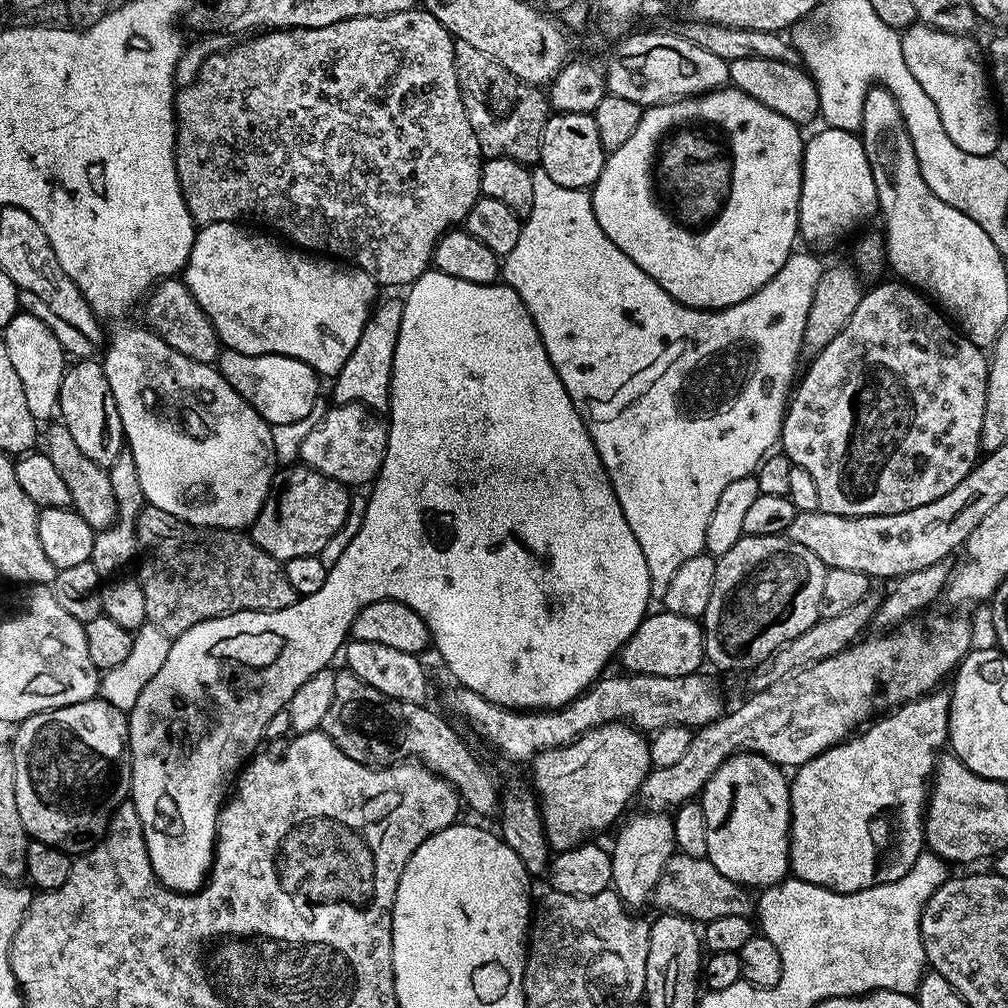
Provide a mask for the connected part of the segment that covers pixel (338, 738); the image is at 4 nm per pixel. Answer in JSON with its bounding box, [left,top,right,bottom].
[322,670,502,817]

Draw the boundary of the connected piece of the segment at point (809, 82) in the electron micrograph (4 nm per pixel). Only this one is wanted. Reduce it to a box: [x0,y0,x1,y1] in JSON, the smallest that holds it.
[728,58,819,126]

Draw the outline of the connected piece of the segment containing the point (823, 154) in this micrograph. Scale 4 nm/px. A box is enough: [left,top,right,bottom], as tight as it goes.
[799,127,877,249]

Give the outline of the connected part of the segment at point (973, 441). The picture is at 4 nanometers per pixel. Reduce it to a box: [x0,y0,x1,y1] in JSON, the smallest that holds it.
[779,283,989,516]

